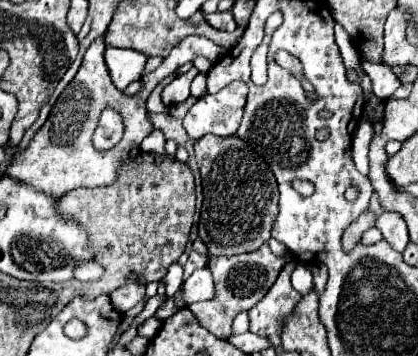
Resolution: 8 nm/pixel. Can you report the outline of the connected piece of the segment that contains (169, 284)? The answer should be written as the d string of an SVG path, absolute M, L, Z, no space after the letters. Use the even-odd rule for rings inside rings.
M177 262L171 264L169 270L167 270L167 274L165 274L165 278L161 282L165 284L167 296L173 296L181 288L181 284L183 284L183 268Z

